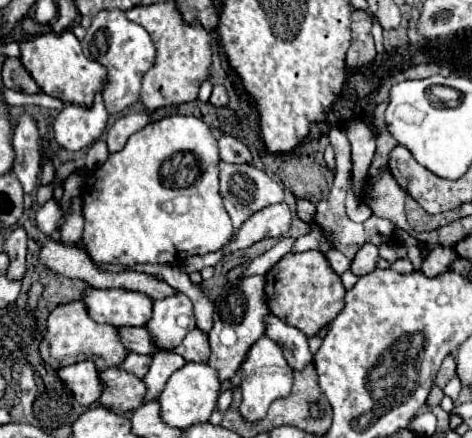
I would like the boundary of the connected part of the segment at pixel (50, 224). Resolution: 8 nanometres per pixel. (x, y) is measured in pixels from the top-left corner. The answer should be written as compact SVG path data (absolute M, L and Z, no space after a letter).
M49 200L39 212L37 212L37 228L51 236L55 228L59 228L63 222L59 222L59 206L55 200Z

